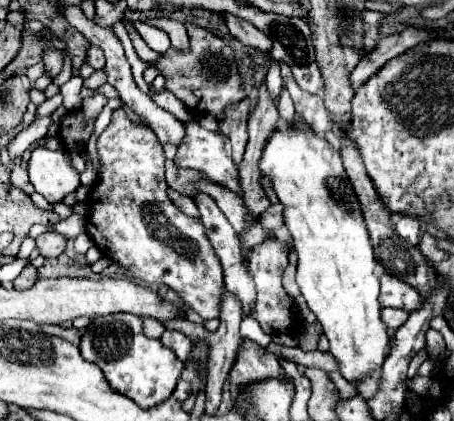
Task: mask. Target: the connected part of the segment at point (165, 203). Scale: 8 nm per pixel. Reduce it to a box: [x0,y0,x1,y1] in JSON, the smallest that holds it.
[87,108,223,318]

